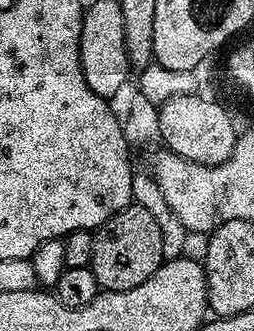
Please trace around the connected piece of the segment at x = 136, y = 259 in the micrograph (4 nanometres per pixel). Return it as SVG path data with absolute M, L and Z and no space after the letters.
M135 202L95 229L92 237L94 250L90 267L105 292L134 290L134 286L142 286L142 282L154 275L165 261L162 254L162 230L158 230L154 214L149 214L141 204Z

